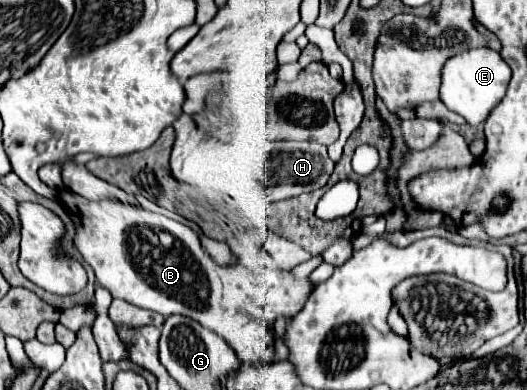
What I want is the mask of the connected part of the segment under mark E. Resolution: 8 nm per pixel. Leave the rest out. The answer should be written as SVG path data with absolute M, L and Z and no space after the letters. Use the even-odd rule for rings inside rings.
M477 47L463 51L445 61L441 69L441 87L439 99L447 109L459 113L469 125L479 125L487 119L491 109L503 99L507 85L511 79L509 65L501 59L501 55L489 47Z

